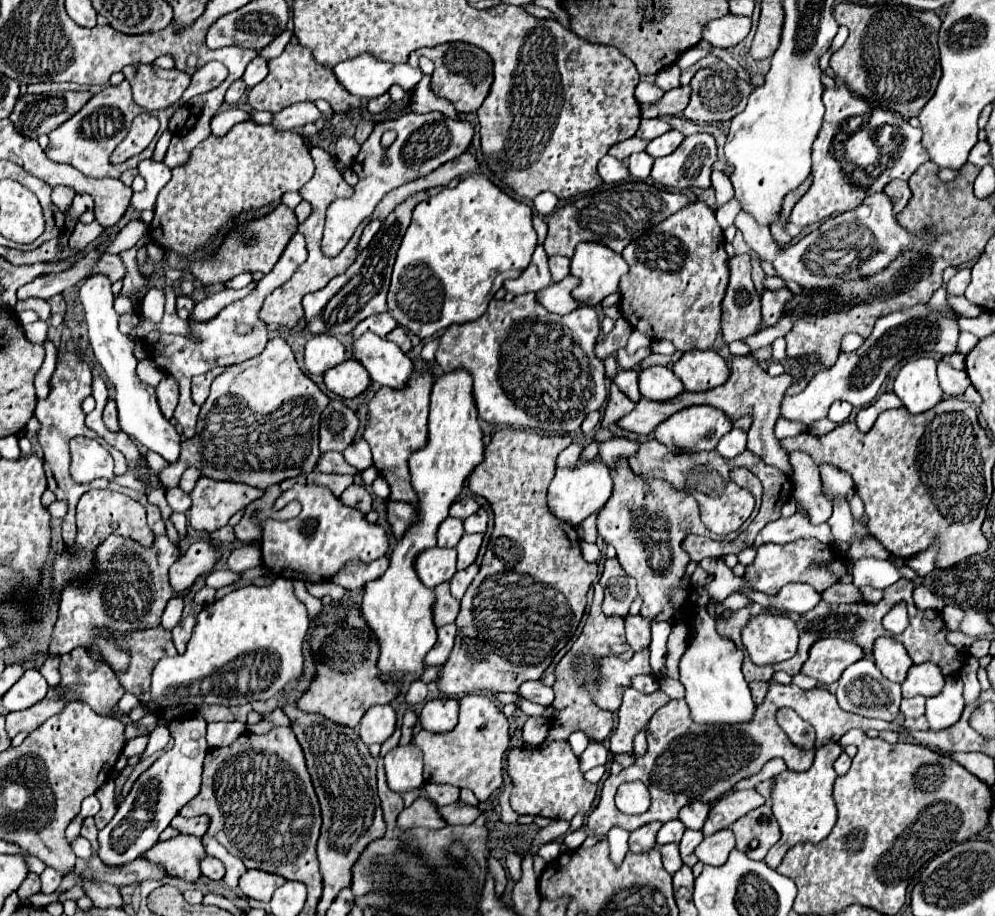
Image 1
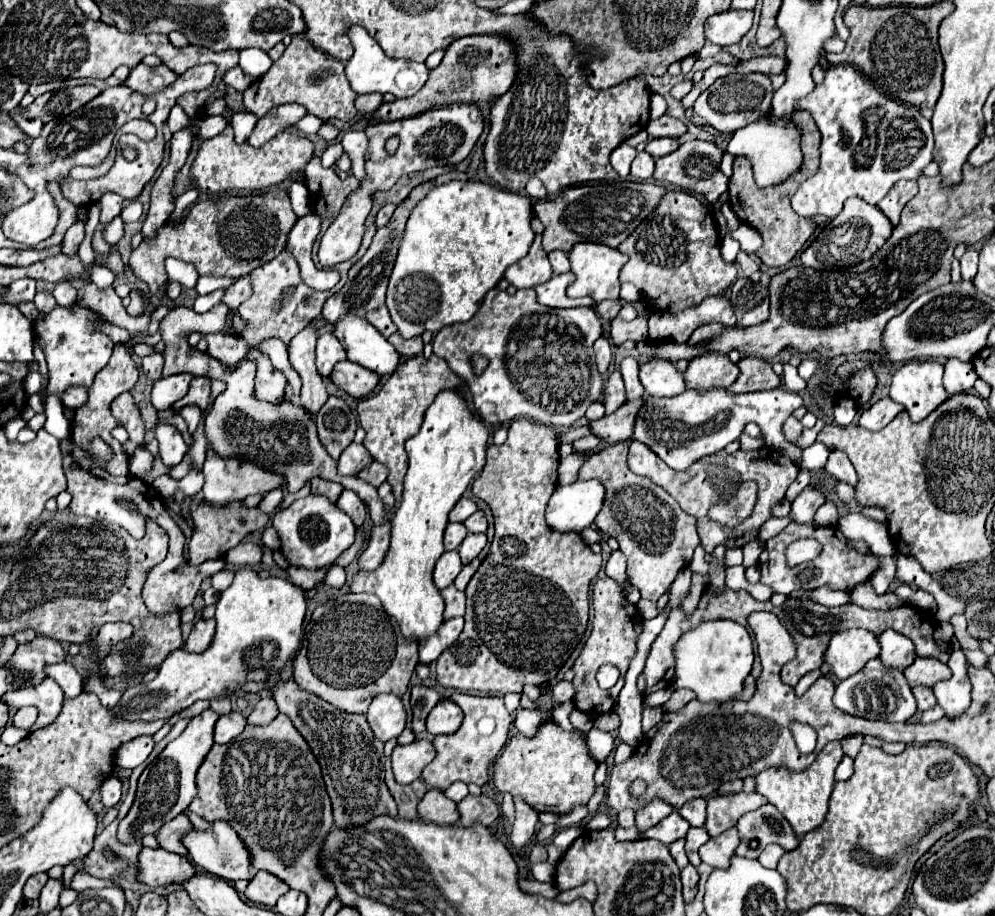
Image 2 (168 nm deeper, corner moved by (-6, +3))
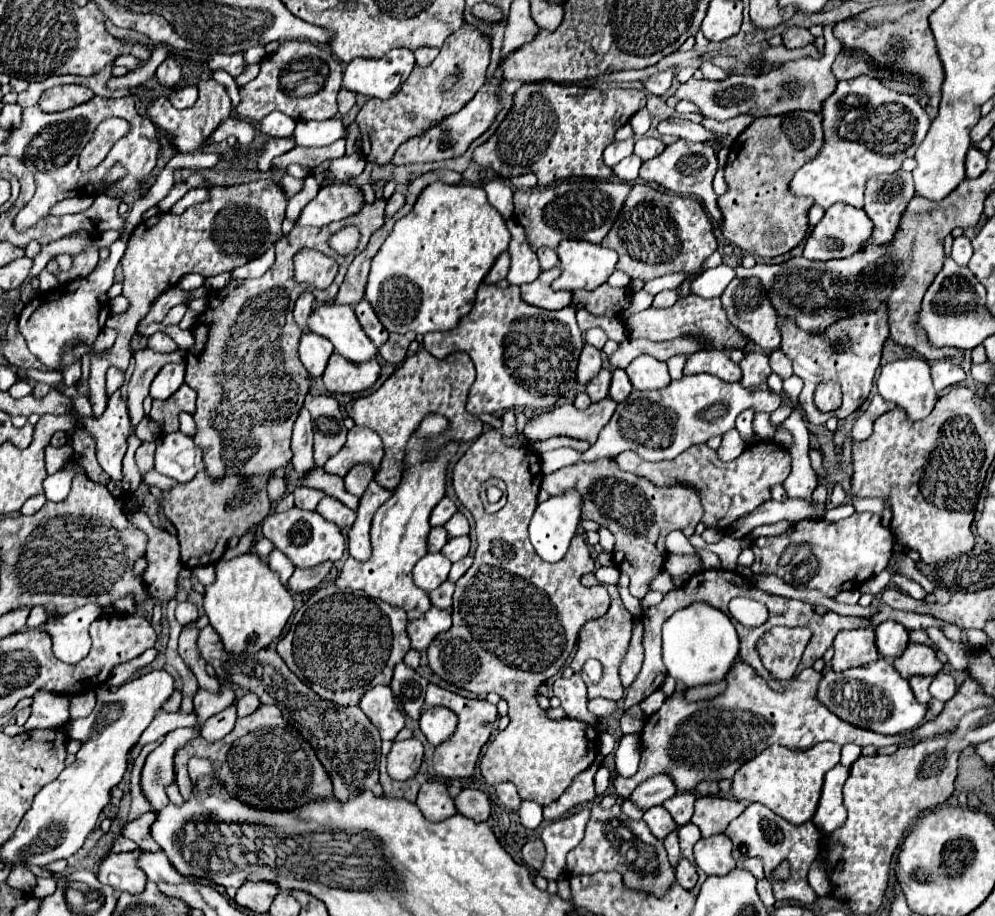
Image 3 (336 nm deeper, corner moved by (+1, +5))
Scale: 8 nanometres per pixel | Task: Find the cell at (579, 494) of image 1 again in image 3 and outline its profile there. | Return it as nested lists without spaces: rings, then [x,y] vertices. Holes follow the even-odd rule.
[[[572,490],[542,502],[530,522],[530,542],[546,562],[564,558],[580,522],[580,498]]]

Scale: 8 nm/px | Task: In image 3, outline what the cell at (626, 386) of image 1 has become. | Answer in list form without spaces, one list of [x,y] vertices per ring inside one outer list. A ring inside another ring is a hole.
[[[612,370],[612,382],[610,382],[610,392],[608,392],[608,398],[612,398],[614,402],[622,402],[628,398],[632,390],[632,384],[626,376],[624,370]]]

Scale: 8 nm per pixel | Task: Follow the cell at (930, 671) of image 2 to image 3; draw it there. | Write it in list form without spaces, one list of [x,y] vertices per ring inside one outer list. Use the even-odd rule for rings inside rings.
[[[908,644],[902,656],[894,658],[894,668],[904,676],[934,676],[942,670],[942,662],[936,658],[936,652],[924,644]]]

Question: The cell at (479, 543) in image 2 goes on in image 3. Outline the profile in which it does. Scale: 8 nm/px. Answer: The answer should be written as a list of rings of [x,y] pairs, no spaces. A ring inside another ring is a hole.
[[[458,536],[458,538],[450,538],[450,542],[446,542],[442,546],[442,554],[450,560],[450,562],[458,562],[460,558],[464,558],[470,550],[470,538],[468,536]]]

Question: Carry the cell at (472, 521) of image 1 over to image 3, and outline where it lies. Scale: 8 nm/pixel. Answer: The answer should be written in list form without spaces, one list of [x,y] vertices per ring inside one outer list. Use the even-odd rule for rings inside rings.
[[[456,512],[446,524],[444,524],[444,530],[448,532],[448,536],[466,536],[468,534],[468,520],[462,512]]]

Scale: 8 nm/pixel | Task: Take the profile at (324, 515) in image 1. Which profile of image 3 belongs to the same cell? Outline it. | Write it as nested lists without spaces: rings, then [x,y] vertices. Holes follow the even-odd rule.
[[[290,508],[288,512],[282,512],[282,514],[274,512],[262,522],[262,534],[282,554],[286,554],[292,560],[292,564],[298,568],[312,568],[312,566],[318,566],[326,560],[336,562],[342,558],[344,548],[346,548],[346,538],[338,530],[338,526],[324,520],[318,512],[310,512],[310,510]]]

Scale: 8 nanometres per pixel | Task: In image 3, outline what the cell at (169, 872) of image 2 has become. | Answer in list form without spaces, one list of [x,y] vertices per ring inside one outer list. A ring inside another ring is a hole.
[[[134,850],[122,854],[108,854],[102,860],[96,878],[118,892],[130,892],[130,894],[142,892],[146,886],[146,876],[142,874],[142,870],[134,866],[134,854],[138,852]]]

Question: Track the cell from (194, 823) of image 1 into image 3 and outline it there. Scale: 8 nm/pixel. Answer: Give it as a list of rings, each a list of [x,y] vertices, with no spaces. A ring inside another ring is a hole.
[[[146,812],[128,824],[122,826],[122,836],[134,840],[140,850],[160,850],[156,842],[150,838],[150,822],[154,820],[154,812]]]

